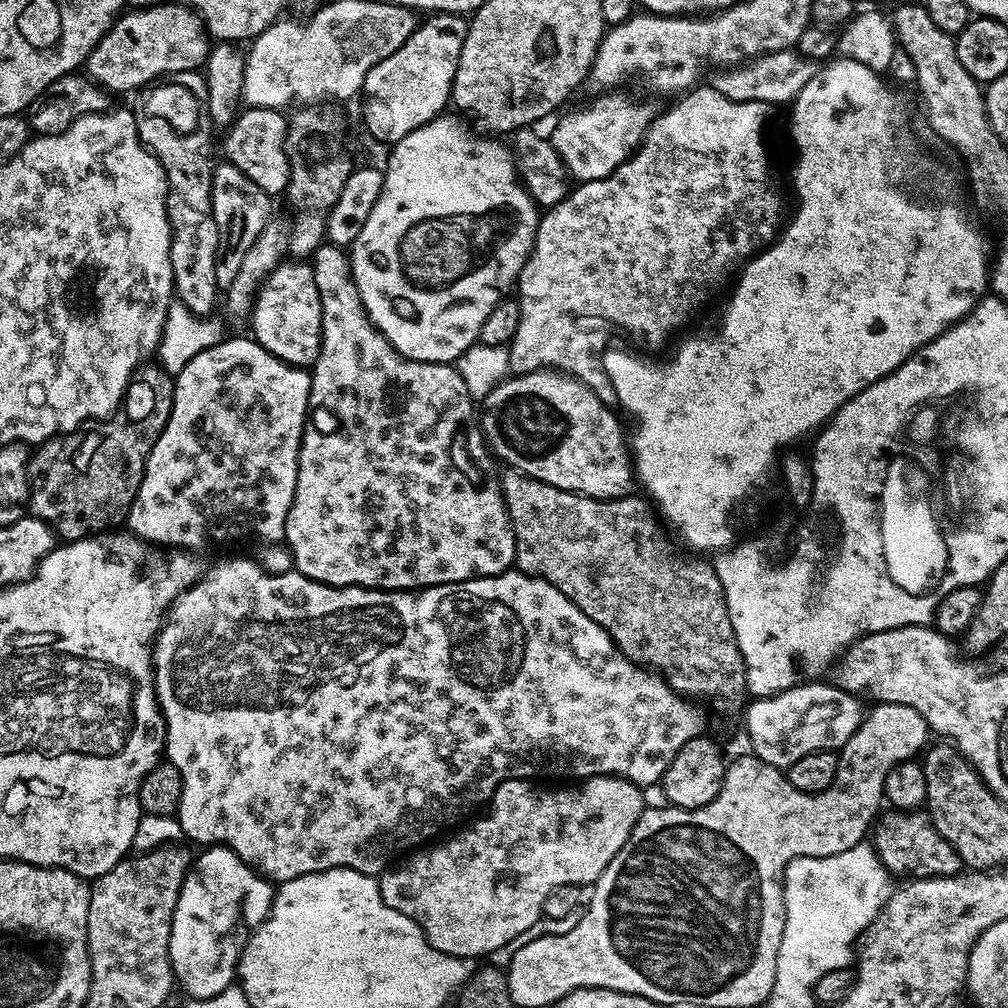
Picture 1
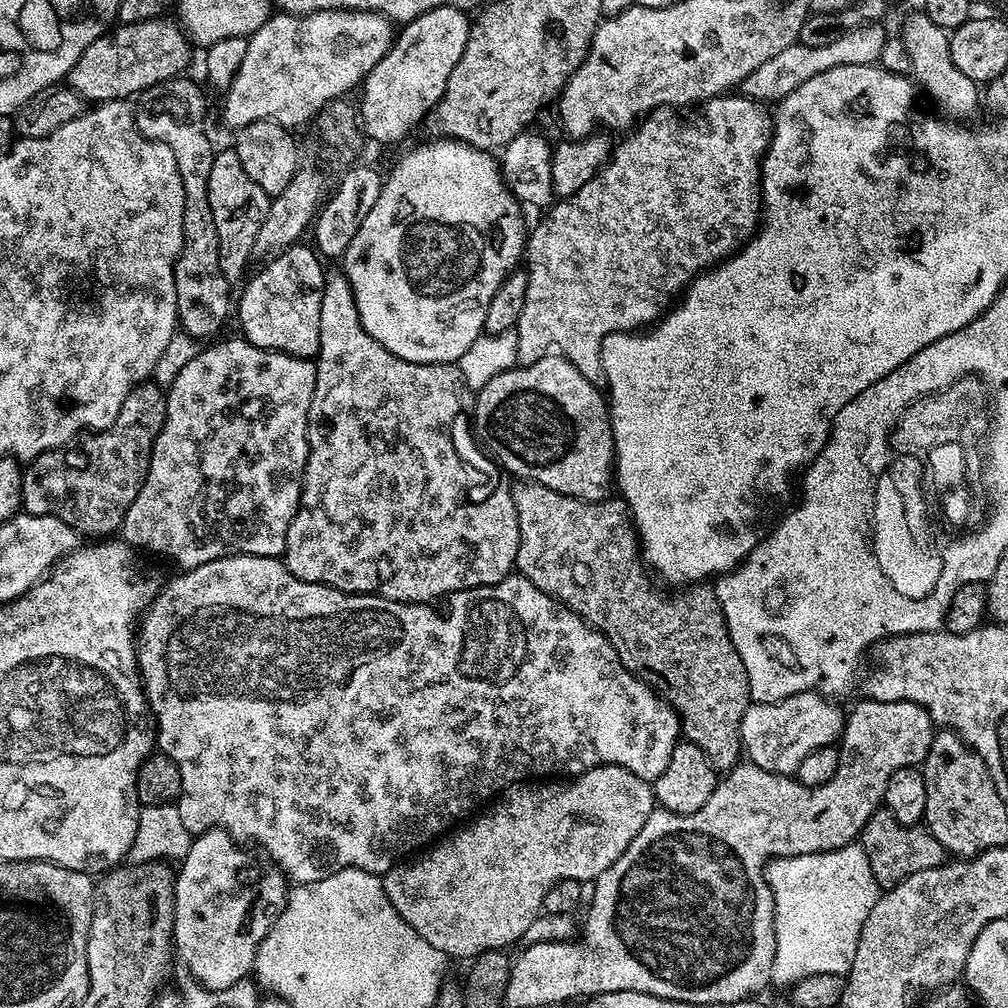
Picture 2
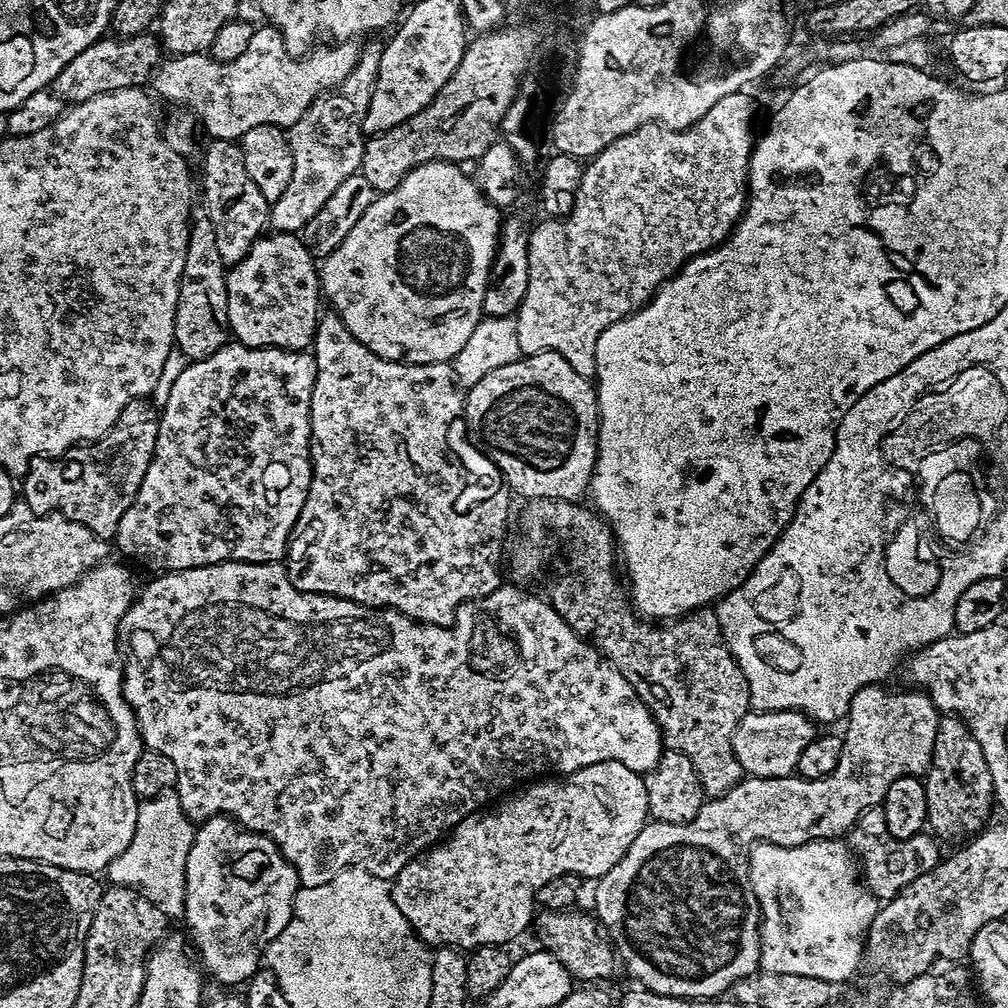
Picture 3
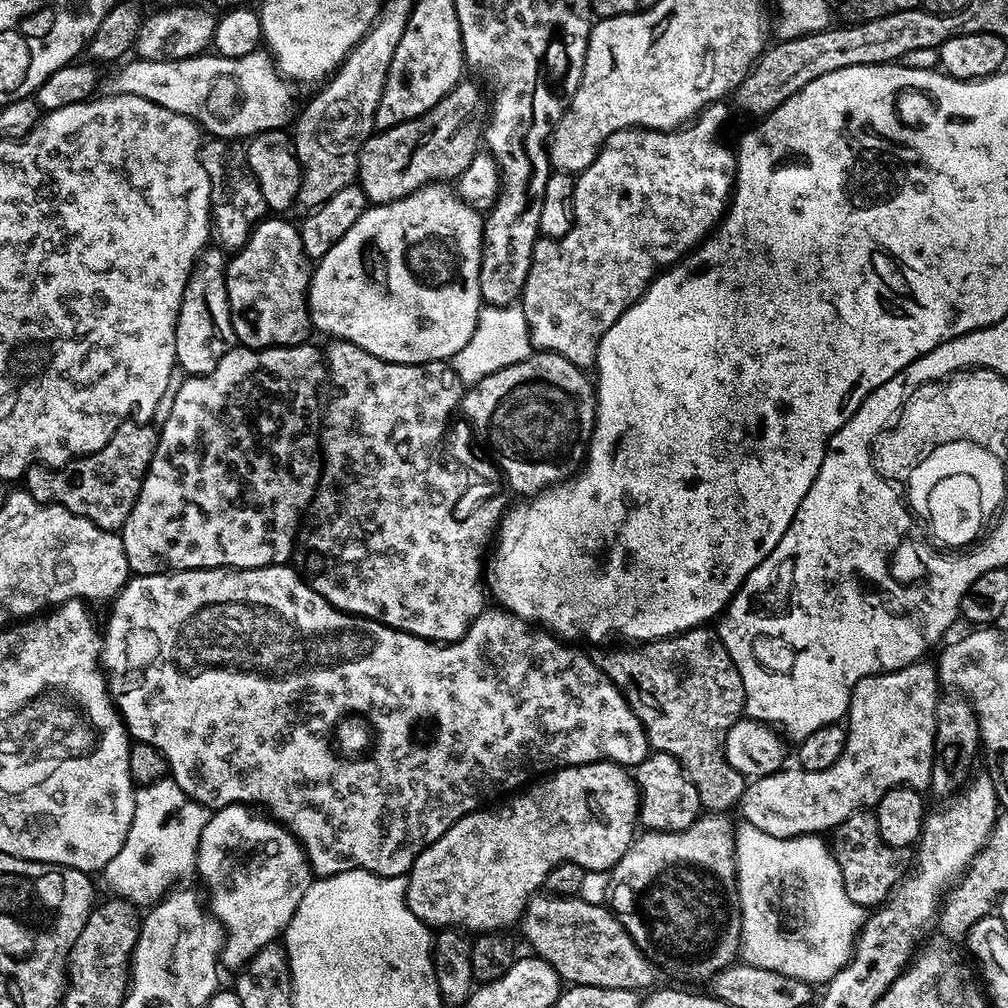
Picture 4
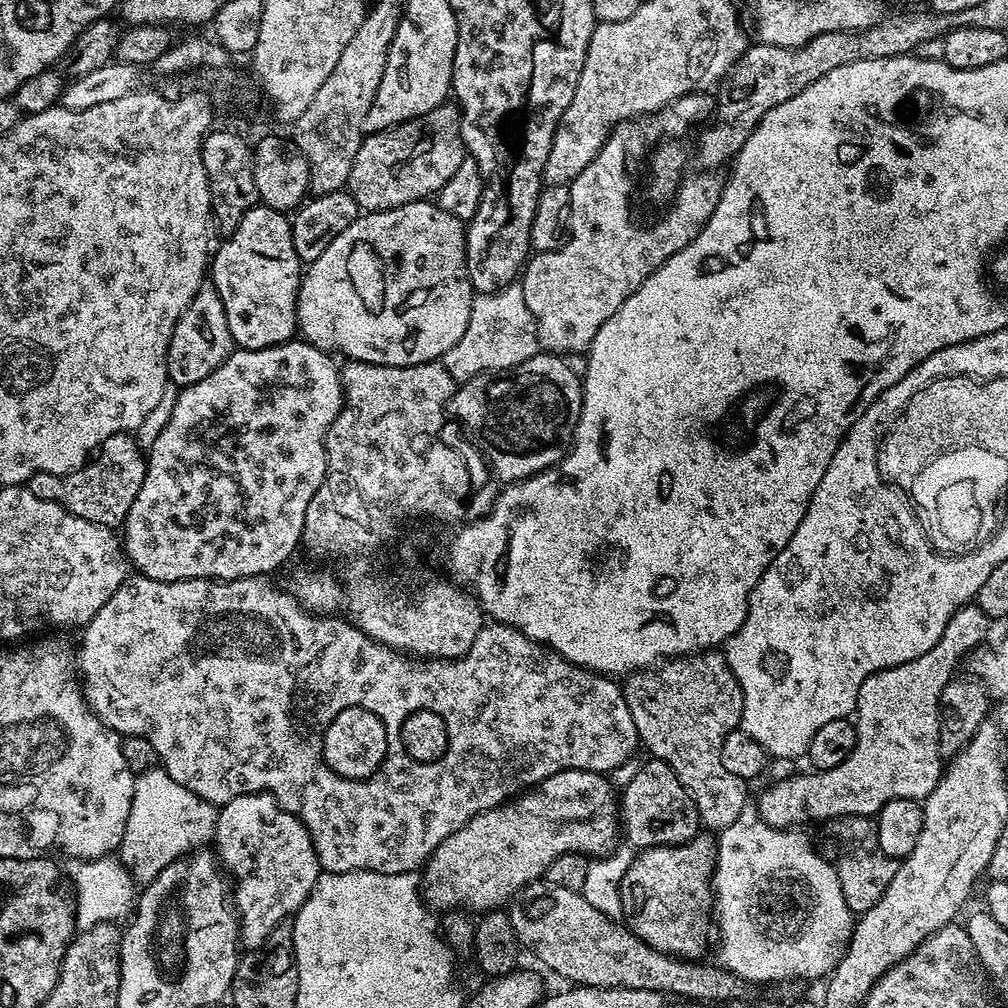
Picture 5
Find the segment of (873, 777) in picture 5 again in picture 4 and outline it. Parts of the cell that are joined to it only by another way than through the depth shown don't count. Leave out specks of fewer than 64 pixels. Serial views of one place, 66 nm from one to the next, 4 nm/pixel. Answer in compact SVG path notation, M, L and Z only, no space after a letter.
M917 662L893 672L879 672L876 676L862 678L862 682L854 686L854 694L850 698L846 717L848 737L842 758L821 772L805 772L799 767L788 766L768 777L753 779L745 787L744 796L738 805L739 811L744 811L743 819L758 826L758 830L766 834L774 834L774 838L828 834L856 812L875 806L888 788L907 786L917 790L927 789L932 782L932 767L938 751L936 688L938 689L936 669L928 662Z

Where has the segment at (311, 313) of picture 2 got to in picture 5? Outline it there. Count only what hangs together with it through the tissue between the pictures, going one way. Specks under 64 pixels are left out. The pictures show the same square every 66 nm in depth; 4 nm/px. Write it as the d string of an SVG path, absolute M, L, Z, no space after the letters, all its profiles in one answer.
M257 203L255 208L246 210L246 214L242 218L242 222L238 222L238 226L227 237L228 240L220 249L215 249L214 255L210 260L210 282L218 290L218 294L222 298L222 306L226 310L226 322L230 326L230 334L232 335L233 345L240 348L273 348L276 344L286 344L289 340L297 335L296 326L296 299L298 298L298 290L300 289L300 277L302 275L302 261L298 258L298 254L294 250L294 238L292 237L292 222L285 213L268 208L265 204Z

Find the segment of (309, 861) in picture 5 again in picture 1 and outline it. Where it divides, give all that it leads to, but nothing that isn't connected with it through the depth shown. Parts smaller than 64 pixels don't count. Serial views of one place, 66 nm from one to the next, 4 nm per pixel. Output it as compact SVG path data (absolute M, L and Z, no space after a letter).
M208 846L201 852L204 853L193 859L182 882L182 890L174 906L172 929L168 935L168 957L172 963L175 983L179 987L181 984L191 999L214 998L234 984L240 967L240 955L244 953L252 932L267 918L274 895L273 881L234 854L234 850L223 846Z

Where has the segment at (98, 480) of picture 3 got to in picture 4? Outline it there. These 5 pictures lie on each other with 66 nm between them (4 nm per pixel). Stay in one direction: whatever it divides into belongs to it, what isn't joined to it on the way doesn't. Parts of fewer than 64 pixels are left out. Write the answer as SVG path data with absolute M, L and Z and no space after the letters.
M125 422L120 429L102 446L102 450L91 452L89 456L82 456L78 460L69 460L60 467L33 466L26 473L26 491L38 502L43 504L61 504L66 510L94 522L100 528L109 530L123 529L126 518L134 506L134 502L140 493L140 487L144 481L144 475L148 472L148 463L152 460L152 451L156 448L157 433L148 429L144 422Z

